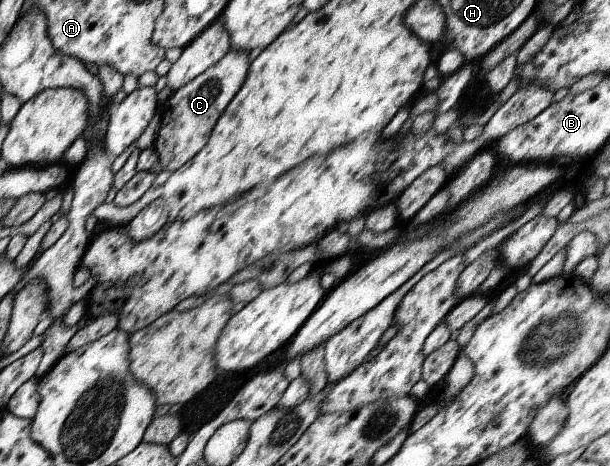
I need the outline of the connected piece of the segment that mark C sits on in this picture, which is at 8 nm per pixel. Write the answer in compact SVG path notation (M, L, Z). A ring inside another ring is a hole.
M230 49L215 65L209 66L187 85L172 92L163 108L158 137L152 145L158 153L164 171L178 170L202 150L210 138L210 130L242 88L250 65L250 56L246 51Z

